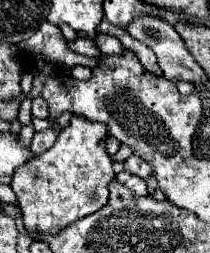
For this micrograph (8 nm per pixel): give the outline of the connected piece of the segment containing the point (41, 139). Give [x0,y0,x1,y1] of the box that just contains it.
[31,128,57,156]

